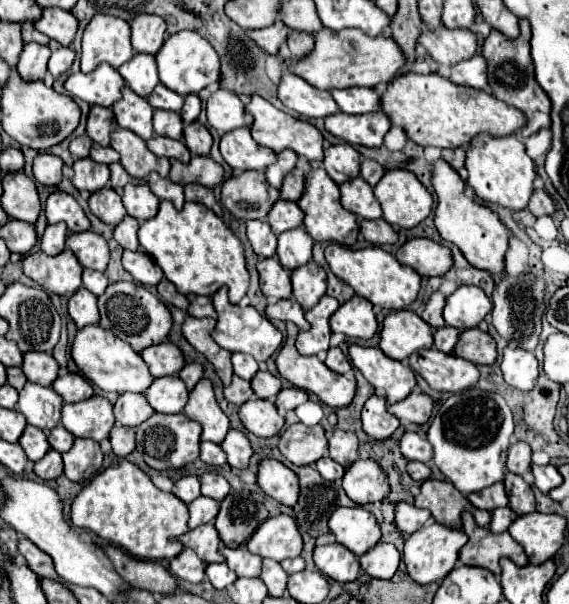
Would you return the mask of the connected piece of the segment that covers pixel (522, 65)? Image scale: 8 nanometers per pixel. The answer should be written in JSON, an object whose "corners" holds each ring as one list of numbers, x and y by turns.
{"corners":[[520,19,520,35,516,39,508,39,500,31,492,29,484,41,482,55,488,61,488,83,492,95,506,105,520,109,528,117,528,123,520,131,520,135,530,137,536,131,550,127,550,99,534,79,534,65,530,57,530,23,526,19]]}

